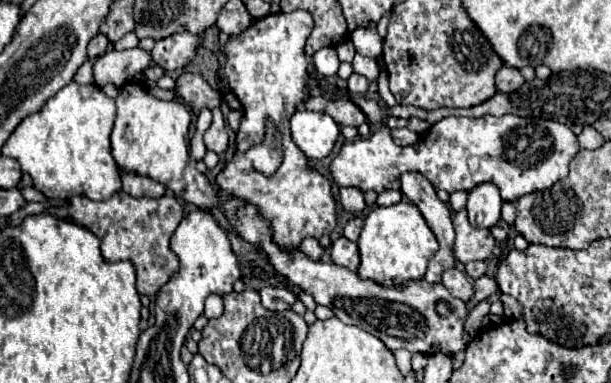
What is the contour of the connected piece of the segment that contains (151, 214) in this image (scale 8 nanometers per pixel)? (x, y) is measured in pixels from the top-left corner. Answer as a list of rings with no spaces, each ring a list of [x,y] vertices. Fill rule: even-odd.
[[[125,192],[113,194],[109,200],[89,200],[75,196],[65,208],[47,208],[47,212],[57,212],[57,216],[69,216],[73,222],[89,228],[93,234],[101,236],[101,254],[105,260],[131,260],[137,270],[137,292],[145,296],[155,296],[163,284],[179,272],[179,258],[169,248],[169,240],[185,218],[185,212],[175,196],[161,198],[133,198]]]

